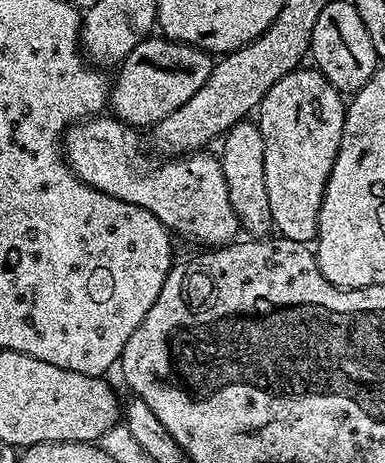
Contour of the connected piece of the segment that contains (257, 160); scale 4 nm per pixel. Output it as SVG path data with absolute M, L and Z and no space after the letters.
M242 121L234 125L231 130L225 132L220 140L219 158L223 177L227 181L227 193L231 197L231 203L240 220L242 228L253 237L265 237L274 230L273 218L271 217L271 201L267 201L267 177L263 173L263 133L256 122Z

